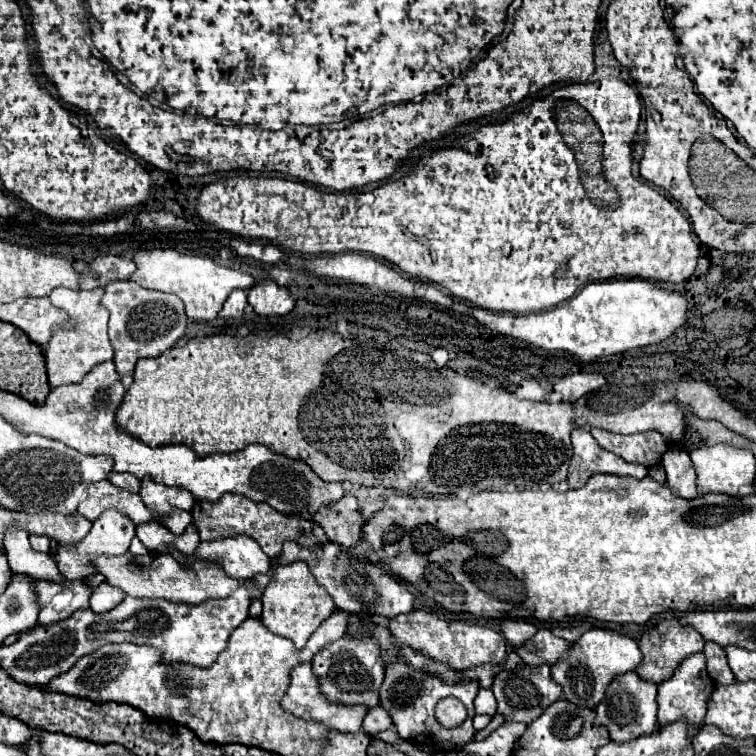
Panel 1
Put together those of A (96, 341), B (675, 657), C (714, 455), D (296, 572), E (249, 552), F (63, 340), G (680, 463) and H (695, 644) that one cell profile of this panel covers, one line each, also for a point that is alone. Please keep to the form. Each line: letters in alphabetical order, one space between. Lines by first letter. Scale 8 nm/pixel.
A F
B H
C
D
E
G

